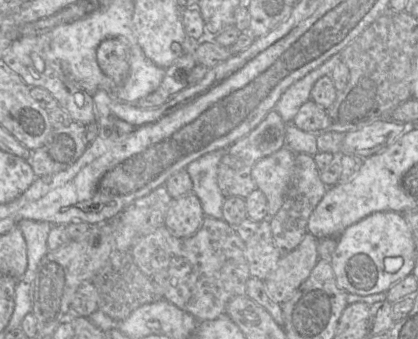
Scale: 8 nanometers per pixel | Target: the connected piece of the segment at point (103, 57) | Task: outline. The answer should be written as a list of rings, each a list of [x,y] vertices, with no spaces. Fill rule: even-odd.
[[[122,37],[108,38],[97,48],[97,62],[103,73],[110,77],[116,86],[125,83],[129,74],[130,50]]]

